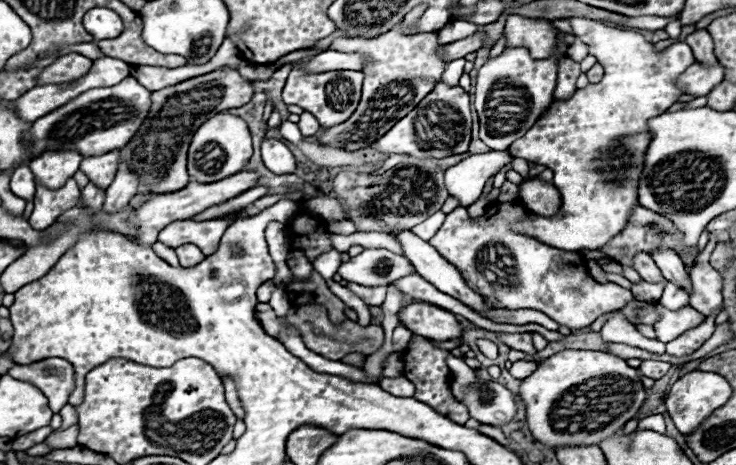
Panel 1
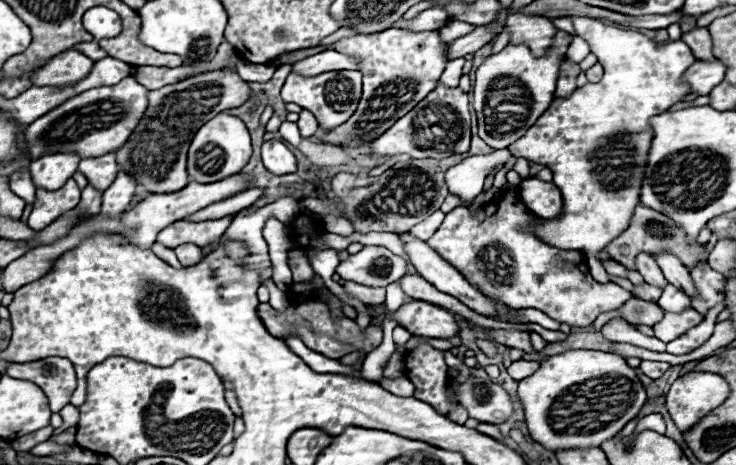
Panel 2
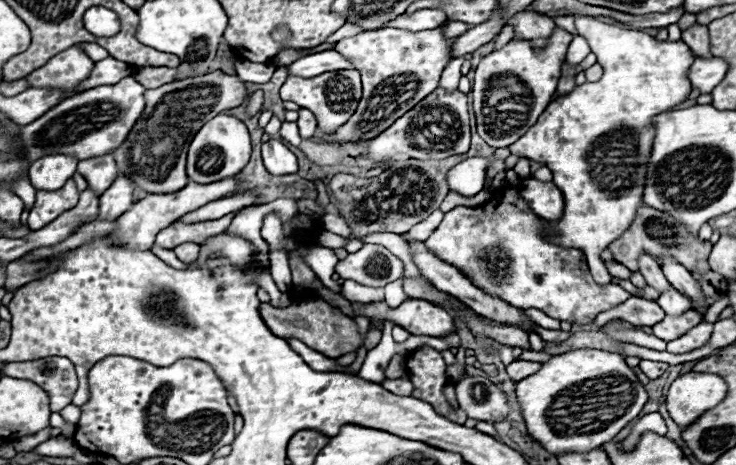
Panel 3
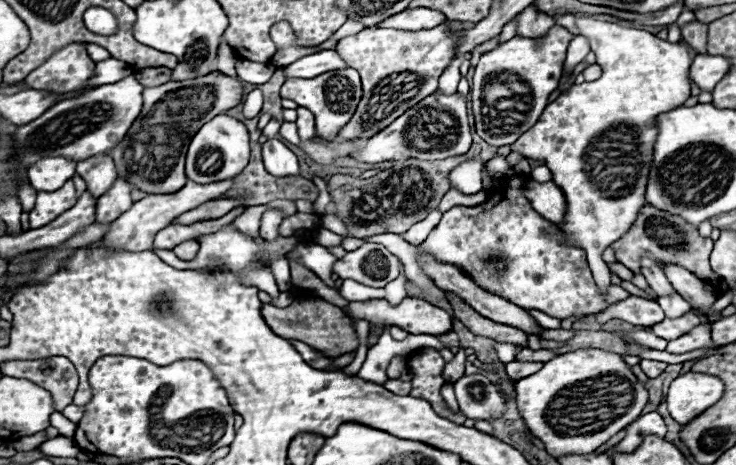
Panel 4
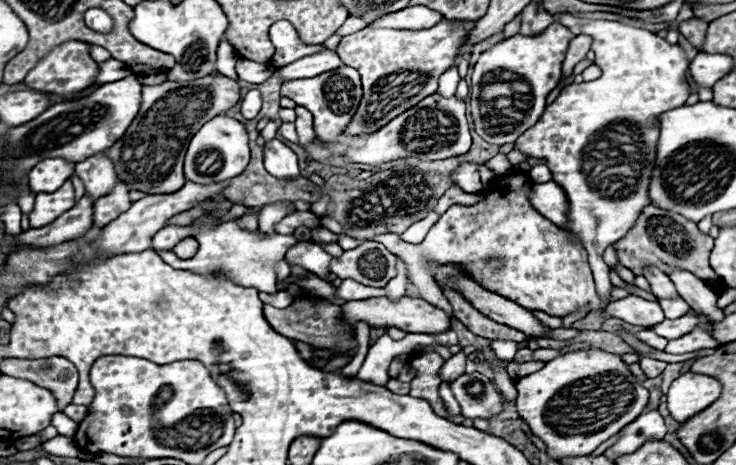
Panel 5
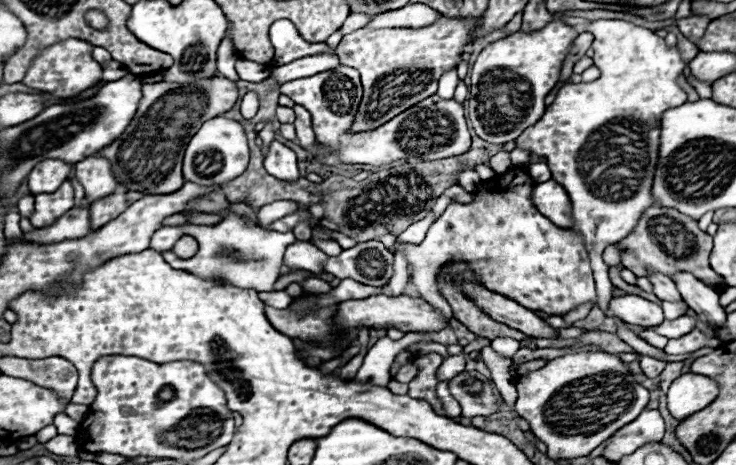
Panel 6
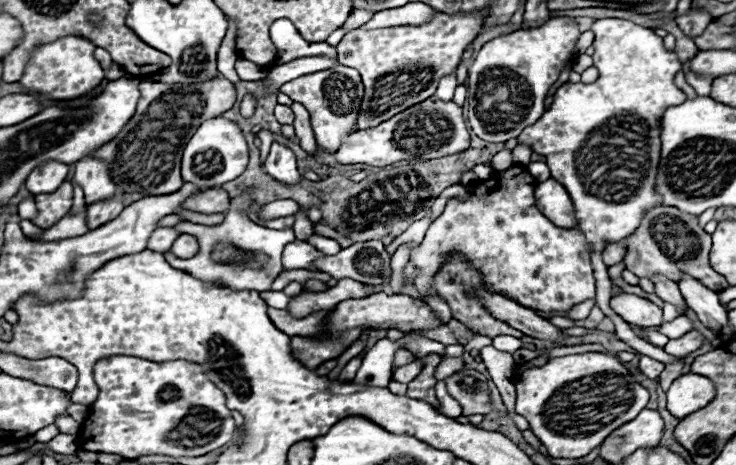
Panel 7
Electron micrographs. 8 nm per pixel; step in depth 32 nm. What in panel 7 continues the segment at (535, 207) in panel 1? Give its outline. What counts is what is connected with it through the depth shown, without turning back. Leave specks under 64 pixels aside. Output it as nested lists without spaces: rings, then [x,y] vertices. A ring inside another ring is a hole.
[[[548,178],[536,186],[536,206],[544,216],[548,216],[554,224],[560,224],[560,228],[576,228],[576,216],[574,216],[574,204],[566,192],[566,188]]]

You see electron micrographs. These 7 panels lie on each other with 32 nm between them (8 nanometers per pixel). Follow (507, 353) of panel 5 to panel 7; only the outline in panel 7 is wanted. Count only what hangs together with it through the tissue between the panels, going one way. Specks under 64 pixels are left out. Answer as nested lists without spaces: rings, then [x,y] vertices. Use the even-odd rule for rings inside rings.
[[[500,335],[493,338],[492,345],[498,350],[514,353],[522,347],[522,341],[512,336]]]

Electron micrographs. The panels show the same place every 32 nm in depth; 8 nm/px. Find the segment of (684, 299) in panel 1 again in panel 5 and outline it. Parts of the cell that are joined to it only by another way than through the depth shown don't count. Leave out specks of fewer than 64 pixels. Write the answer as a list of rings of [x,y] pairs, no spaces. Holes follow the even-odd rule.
[[[676,298],[676,300],[660,300],[660,306],[662,306],[666,318],[670,318],[670,320],[680,318],[680,316],[688,314],[688,310],[690,310],[690,306],[682,298]]]

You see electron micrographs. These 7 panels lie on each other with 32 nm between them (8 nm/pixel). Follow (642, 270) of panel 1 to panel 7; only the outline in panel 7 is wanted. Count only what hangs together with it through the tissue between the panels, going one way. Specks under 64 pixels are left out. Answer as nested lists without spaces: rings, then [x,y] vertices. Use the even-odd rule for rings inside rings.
[[[656,276],[656,278],[652,278],[652,282],[656,284],[656,294],[658,294],[664,302],[676,304],[676,306],[680,308],[680,314],[686,314],[688,306],[686,306],[686,302],[684,302],[684,298],[682,298],[682,294],[680,294],[676,282],[672,282],[672,280],[664,278],[664,276]]]

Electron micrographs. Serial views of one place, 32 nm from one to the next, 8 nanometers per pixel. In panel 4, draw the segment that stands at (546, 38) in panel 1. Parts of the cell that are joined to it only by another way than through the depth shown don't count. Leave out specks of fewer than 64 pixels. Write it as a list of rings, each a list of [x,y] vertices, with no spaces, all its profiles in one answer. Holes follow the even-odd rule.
[[[528,6],[524,12],[518,14],[518,34],[528,36],[528,38],[538,38],[544,36],[554,26],[554,18],[548,16],[546,12],[540,12],[532,6]]]

